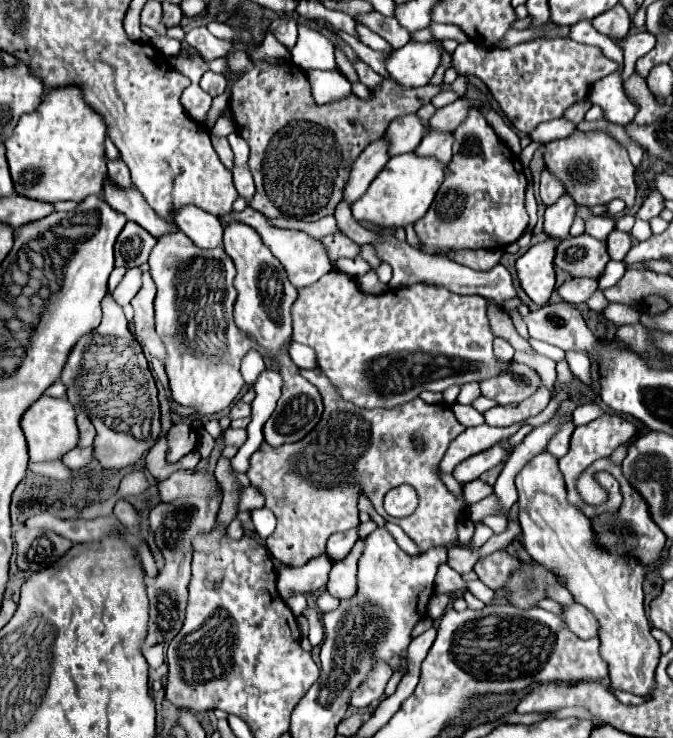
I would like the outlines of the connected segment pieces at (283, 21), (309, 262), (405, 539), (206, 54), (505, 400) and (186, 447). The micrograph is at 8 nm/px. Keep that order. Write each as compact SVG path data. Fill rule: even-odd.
M288 15L278 17L278 19L274 19L274 21L271 22L268 31L276 35L276 39L278 39L284 47L288 47L288 49L292 49L292 47L296 45L296 37L298 37L296 19L292 19L292 17L288 17Z
M246 207L242 213L236 213L232 211L230 215L226 217L220 217L220 221L226 225L228 221L242 221L250 227L256 229L256 233L260 235L262 243L272 251L272 255L284 265L284 269L288 271L288 279L292 281L292 285L296 285L298 289L302 287L308 287L312 285L314 281L318 281L324 273L332 271L332 263L328 259L328 249L326 245L320 241L320 239L312 239L310 235L302 233L302 231L294 231L294 229L282 229L282 227L276 227L268 221L268 217L252 207Z
M386 521L386 529L395 538L396 542L404 551L410 555L418 555L417 545L404 533L404 531L393 523Z
M196 27L190 33L186 33L186 41L192 49L200 53L202 59L218 59L222 53L230 51L230 43L216 39L206 27Z
M516 363L516 369L512 369L512 373L504 373L496 379L480 383L482 395L496 401L498 405L516 405L528 399L538 387L540 387L538 373L524 363Z
M176 423L168 431L168 445L170 447L168 447L166 461L168 463L178 463L184 455L188 455L190 451L196 449L196 445L198 445L198 433L188 423Z

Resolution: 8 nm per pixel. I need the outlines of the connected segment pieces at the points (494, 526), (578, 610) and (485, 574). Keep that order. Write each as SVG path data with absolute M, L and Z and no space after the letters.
M490 515L484 519L484 523L494 531L494 533L504 533L508 519L504 515Z
M580 603L564 607L562 619L564 619L566 625L570 625L572 633L576 633L580 639L598 637L598 631L600 631L598 619L586 607L582 607Z
M494 551L486 557L480 557L474 565L474 573L478 575L478 579L488 585L490 589L498 591L506 585L512 569L518 567L518 559L508 555L506 551Z

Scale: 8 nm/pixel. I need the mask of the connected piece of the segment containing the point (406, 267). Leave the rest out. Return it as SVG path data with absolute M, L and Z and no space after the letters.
M388 233L382 235L382 243L376 245L376 251L378 251L380 259L390 263L392 269L394 269L394 275L392 275L392 281L390 281L392 289L402 289L402 287L416 285L416 283L444 285L446 289L452 289L458 295L484 295L484 297L494 299L500 305L506 299L516 295L514 285L512 285L512 277L510 277L508 269L500 263L496 267L492 267L490 271L474 271L470 267L464 267L464 265L450 261L448 257L436 257L436 255L428 255L424 251L418 251L418 249L410 247L406 241L398 243L394 239L394 235L388 235Z

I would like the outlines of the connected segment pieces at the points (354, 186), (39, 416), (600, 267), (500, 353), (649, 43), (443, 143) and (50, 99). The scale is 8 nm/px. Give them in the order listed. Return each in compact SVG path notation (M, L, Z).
M378 139L372 145L368 145L358 155L358 159L352 163L350 177L348 177L348 183L344 187L344 197L342 199L346 203L358 201L366 193L366 189L370 187L374 177L382 171L382 167L386 165L388 159L390 159L388 157L388 147L386 147L384 139Z
M42 395L36 399L22 415L20 427L24 431L28 443L29 459L32 461L52 461L60 459L78 443L78 427L76 427L76 413L68 399L54 399Z
M586 233L578 237L568 237L556 247L554 263L568 271L572 277L592 277L598 279L610 261L606 243L598 241Z
M500 337L494 339L494 353L496 353L496 357L500 357L500 361L508 361L508 359L514 357L512 345L506 339L500 339Z
M646 31L628 35L624 39L616 39L616 45L622 49L624 53L624 73L622 73L622 81L626 81L632 73L634 73L634 63L646 55L652 47L654 47L654 37L650 37Z
M428 133L414 153L418 157L434 157L440 163L448 163L452 157L452 133Z
M52 89L36 113L28 113L18 121L12 137L6 141L14 191L22 197L46 203L82 203L88 195L100 195L106 177L106 133L104 119L84 103L78 89Z

